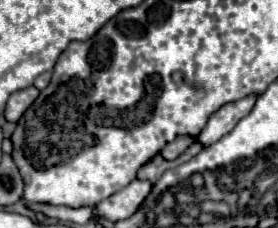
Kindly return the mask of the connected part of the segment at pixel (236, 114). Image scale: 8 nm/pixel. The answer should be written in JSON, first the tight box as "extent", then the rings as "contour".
{"extent":[200,96,256,146],"contour":[[[246,96],[244,100],[224,104],[220,110],[216,110],[210,116],[204,132],[200,132],[200,142],[204,146],[210,146],[210,144],[218,142],[222,136],[226,136],[252,110],[254,102],[256,102],[256,96]]]}

